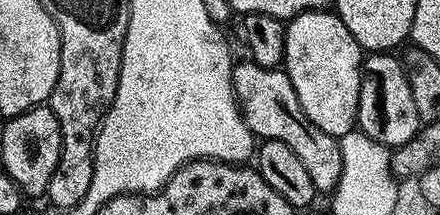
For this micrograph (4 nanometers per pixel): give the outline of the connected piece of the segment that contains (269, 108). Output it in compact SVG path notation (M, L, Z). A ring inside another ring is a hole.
M250 61L236 62L231 69L231 80L239 112L252 135L260 140L285 141L285 145L289 145L289 149L301 157L309 177L313 177L316 192L334 191L337 181L341 179L343 164L339 140L317 129L317 125L305 117L305 109L301 109L301 101L297 101L297 89L293 89L293 81L289 81L287 72L279 67L262 67Z

